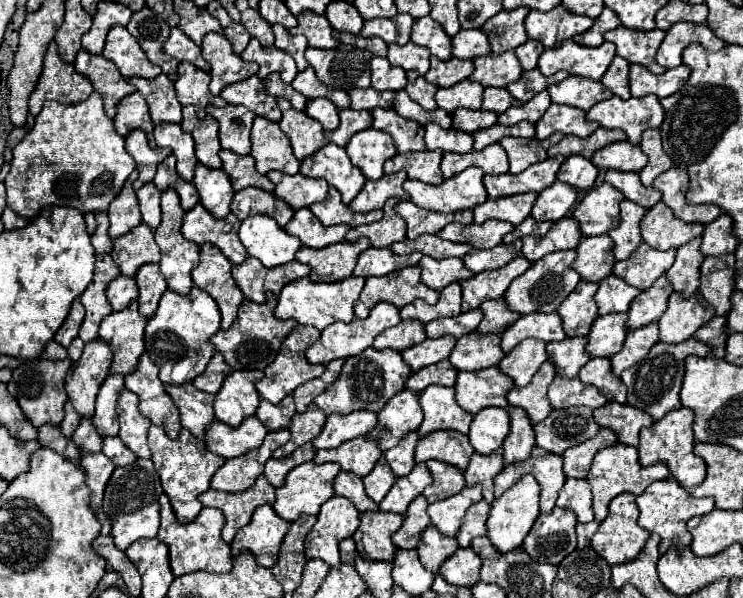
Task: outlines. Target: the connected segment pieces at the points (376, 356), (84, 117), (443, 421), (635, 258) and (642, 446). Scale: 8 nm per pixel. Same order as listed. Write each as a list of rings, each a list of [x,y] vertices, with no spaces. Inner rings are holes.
[[[366,348],[364,352],[350,356],[344,362],[344,368],[342,368],[338,380],[334,384],[330,384],[330,388],[326,388],[320,396],[316,396],[314,402],[320,410],[324,410],[324,414],[334,414],[334,412],[350,414],[354,410],[380,412],[384,408],[384,404],[404,388],[406,378],[410,378],[410,374],[412,374],[412,370],[410,370],[410,366],[406,366],[400,352]]]
[[[92,92],[88,100],[78,104],[60,104],[54,100],[44,102],[42,112],[36,116],[34,128],[22,138],[22,142],[14,148],[12,168],[6,176],[6,194],[8,208],[20,214],[26,220],[38,216],[38,212],[46,206],[68,206],[80,212],[106,212],[110,202],[120,194],[122,184],[136,168],[134,158],[124,148],[124,138],[116,134],[112,120],[104,114],[102,96]]]
[[[428,386],[420,394],[420,404],[424,412],[424,422],[420,424],[418,434],[426,436],[434,430],[458,430],[468,434],[472,414],[466,414],[454,398],[452,386]]]
[[[640,244],[630,258],[616,262],[614,274],[622,280],[626,280],[630,286],[636,286],[640,290],[648,290],[674,262],[676,250],[654,250],[646,244]]]
[[[690,408],[672,410],[662,420],[654,422],[650,428],[644,428],[640,432],[640,444],[638,444],[642,466],[650,466],[650,464],[656,464],[656,462],[666,462],[672,476],[678,482],[682,482],[682,486],[686,490],[692,490],[694,486],[698,486],[706,478],[706,462],[696,458],[696,454],[692,452],[694,450],[692,422],[694,422],[694,412]]]

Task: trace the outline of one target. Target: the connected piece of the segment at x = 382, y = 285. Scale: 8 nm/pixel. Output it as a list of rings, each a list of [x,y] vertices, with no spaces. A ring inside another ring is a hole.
[[[406,266],[382,278],[368,278],[354,306],[354,312],[356,312],[356,318],[366,318],[372,306],[378,302],[388,302],[388,304],[394,304],[396,308],[404,308],[406,304],[418,298],[426,300],[428,304],[436,304],[438,296],[440,292],[428,288],[420,280],[420,266]]]

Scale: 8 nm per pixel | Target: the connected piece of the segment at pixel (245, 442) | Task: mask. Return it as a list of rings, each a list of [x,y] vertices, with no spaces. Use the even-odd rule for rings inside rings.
[[[256,416],[246,418],[238,428],[214,420],[210,430],[206,430],[206,446],[210,452],[228,460],[258,448],[264,436],[266,428],[262,422],[258,422]]]

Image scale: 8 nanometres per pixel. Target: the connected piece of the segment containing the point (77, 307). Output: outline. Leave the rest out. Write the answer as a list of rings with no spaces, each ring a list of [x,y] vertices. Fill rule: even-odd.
[[[74,300],[74,304],[72,304],[72,308],[70,308],[68,318],[66,318],[64,326],[56,332],[54,340],[56,340],[58,344],[62,344],[64,348],[68,348],[68,346],[70,346],[70,342],[78,336],[78,330],[80,330],[82,320],[84,320],[84,306],[82,306],[82,302],[80,302],[80,300]]]

